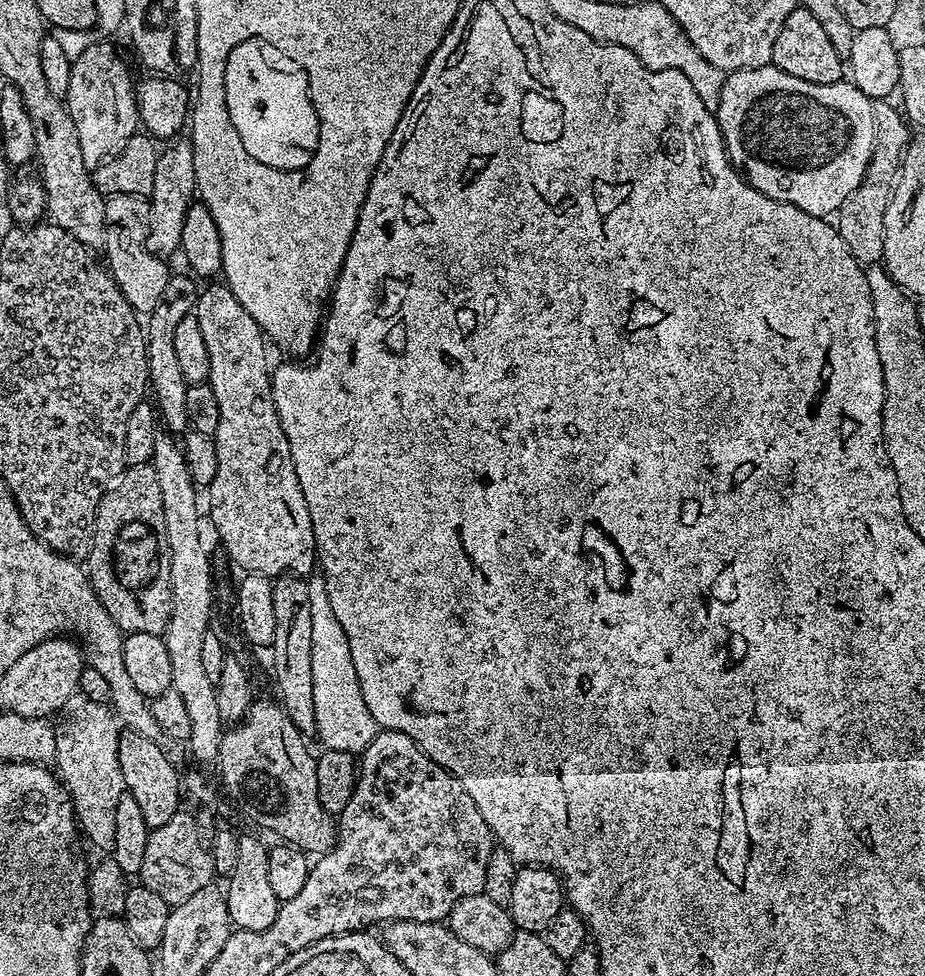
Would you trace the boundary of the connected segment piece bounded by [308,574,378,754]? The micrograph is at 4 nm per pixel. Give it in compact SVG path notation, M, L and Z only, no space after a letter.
M316 574L308 580L310 590L310 622L312 623L312 665L314 669L314 716L316 718L315 733L329 752L363 753L370 742L374 742L378 726L374 722L374 714L366 707L362 698L362 686L358 686L358 674L354 674L354 658L350 658L350 642L346 630L342 630L342 622L338 622L333 608L330 606L330 594L326 590L323 575Z

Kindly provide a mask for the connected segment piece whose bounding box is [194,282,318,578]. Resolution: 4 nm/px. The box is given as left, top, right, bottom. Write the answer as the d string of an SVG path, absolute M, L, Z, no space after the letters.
M223 282L210 285L200 296L195 297L194 314L202 326L206 350L210 350L207 383L212 385L214 398L218 398L218 410L222 410L222 418L214 437L219 466L216 481L210 486L211 491L216 491L212 516L210 512L211 527L216 529L219 543L228 551L229 558L241 568L241 573L269 578L289 574L301 578L311 577L318 564L314 526L310 522L310 510L306 506L298 474L294 470L290 442L282 430L282 422L274 406L273 365L268 364L269 341L258 322L246 314L242 302L234 298L233 292Z

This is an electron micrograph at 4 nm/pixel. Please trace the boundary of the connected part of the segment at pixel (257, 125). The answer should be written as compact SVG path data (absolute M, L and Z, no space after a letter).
M258 39L240 42L234 50L228 52L224 83L226 106L230 110L234 130L238 130L238 138L242 138L242 146L246 146L246 154L250 154L250 158L269 164L280 172L300 172L308 167L320 145L320 119L312 105L309 76L299 66L275 64L267 54L269 55L264 41Z

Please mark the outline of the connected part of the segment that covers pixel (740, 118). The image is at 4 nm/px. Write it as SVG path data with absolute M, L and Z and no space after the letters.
M767 64L761 68L739 68L737 72L727 73L714 115L720 127L729 160L732 161L737 170L743 173L748 184L754 186L754 190L766 194L772 200L794 206L811 216L828 218L839 212L842 202L846 202L846 198L850 198L850 194L854 194L854 190L858 190L858 186L870 166L870 158L874 154L874 146L876 145L876 127L874 126L872 102L872 99L866 94L862 94L862 90L858 90L856 84L849 82L847 79L839 80L833 84L802 82L802 78L794 78L794 74L786 74L786 70Z

